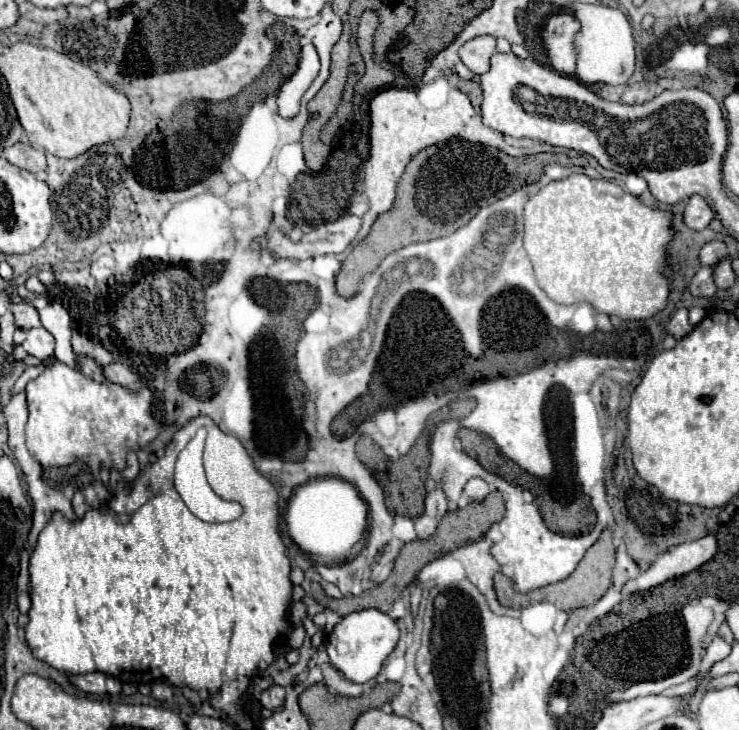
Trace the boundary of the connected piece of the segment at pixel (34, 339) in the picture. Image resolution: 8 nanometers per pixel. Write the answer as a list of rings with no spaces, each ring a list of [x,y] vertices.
[[[37,327],[37,329],[29,329],[25,331],[25,341],[21,343],[21,349],[27,355],[33,355],[37,359],[45,359],[53,355],[55,349],[55,337],[45,329],[45,327]]]

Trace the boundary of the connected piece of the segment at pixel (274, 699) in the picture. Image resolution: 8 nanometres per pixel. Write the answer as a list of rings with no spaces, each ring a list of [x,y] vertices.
[[[271,685],[269,689],[265,689],[261,693],[261,705],[271,709],[271,711],[277,711],[283,707],[283,701],[285,701],[285,689],[281,685]]]

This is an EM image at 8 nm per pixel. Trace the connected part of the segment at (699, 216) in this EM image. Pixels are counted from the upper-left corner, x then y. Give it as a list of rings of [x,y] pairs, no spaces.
[[[693,195],[687,201],[685,213],[683,213],[683,221],[687,223],[687,227],[691,227],[695,231],[703,231],[705,227],[709,227],[713,217],[715,217],[715,213],[713,213],[713,209],[707,205],[707,201],[703,197]]]

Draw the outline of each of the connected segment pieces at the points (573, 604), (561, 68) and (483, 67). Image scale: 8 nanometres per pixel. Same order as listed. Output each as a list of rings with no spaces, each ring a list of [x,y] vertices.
[[[605,529],[603,535],[599,537],[599,541],[585,553],[585,557],[581,559],[577,569],[565,581],[559,581],[559,583],[553,583],[547,587],[547,591],[551,593],[551,599],[545,599],[545,601],[555,603],[561,611],[573,611],[577,607],[589,607],[589,605],[597,603],[605,595],[605,591],[611,587],[613,567],[615,567],[615,547],[611,541],[611,531]]]
[[[551,15],[543,27],[543,41],[551,59],[551,65],[559,73],[573,75],[577,61],[575,35],[581,29],[573,15]]]
[[[489,35],[483,37],[475,37],[473,41],[465,43],[459,51],[461,61],[475,73],[475,75],[483,75],[485,71],[489,71],[489,59],[495,53],[495,39]]]

